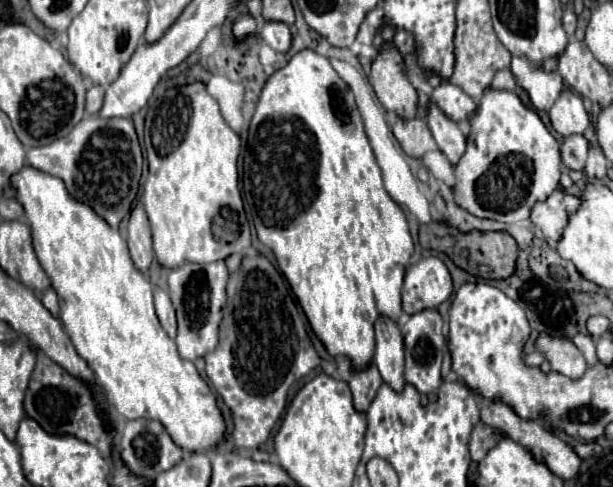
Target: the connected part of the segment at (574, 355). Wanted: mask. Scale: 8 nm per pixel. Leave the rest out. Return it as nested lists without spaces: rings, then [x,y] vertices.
[[[541,333],[535,345],[537,351],[544,353],[545,361],[540,365],[540,369],[545,373],[550,371],[552,365],[552,371],[562,373],[570,379],[580,379],[588,369],[582,353],[570,339],[564,337],[554,339],[546,333]]]

